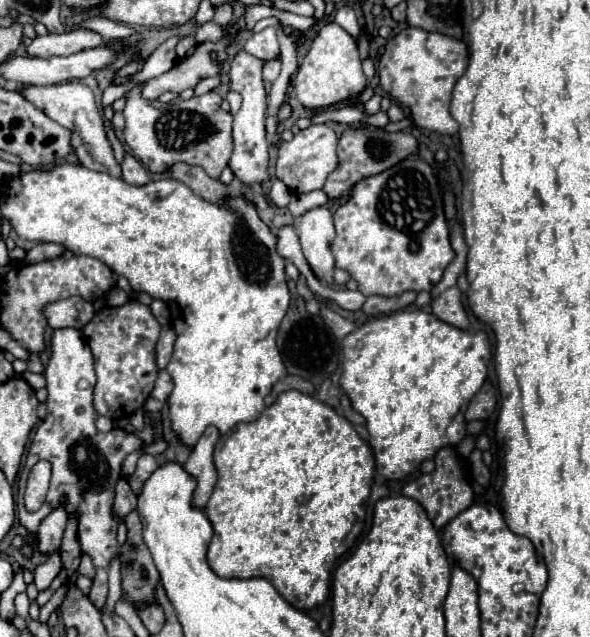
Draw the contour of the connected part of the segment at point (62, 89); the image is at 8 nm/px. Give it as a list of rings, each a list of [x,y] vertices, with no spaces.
[[[78,80],[66,82],[66,84],[52,84],[52,86],[28,86],[22,90],[22,96],[26,100],[30,100],[46,116],[50,116],[54,122],[58,122],[60,126],[64,126],[72,132],[70,146],[72,146],[72,150],[82,166],[92,168],[92,170],[100,170],[100,172],[108,172],[110,176],[116,176],[116,178],[122,176],[120,164],[116,162],[112,144],[106,136],[104,120],[102,120],[98,106],[94,102],[94,94],[88,86],[84,86]]]

